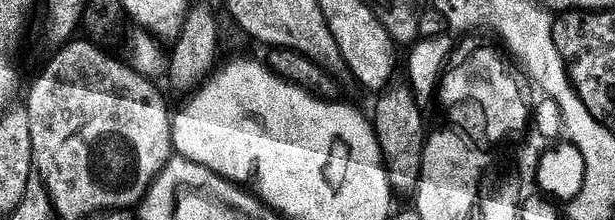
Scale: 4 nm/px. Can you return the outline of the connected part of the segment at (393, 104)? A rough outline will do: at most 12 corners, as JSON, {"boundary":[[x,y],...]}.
{"boundary":[[410,85],[378,95],[373,113],[389,180],[415,192],[429,127]]}

